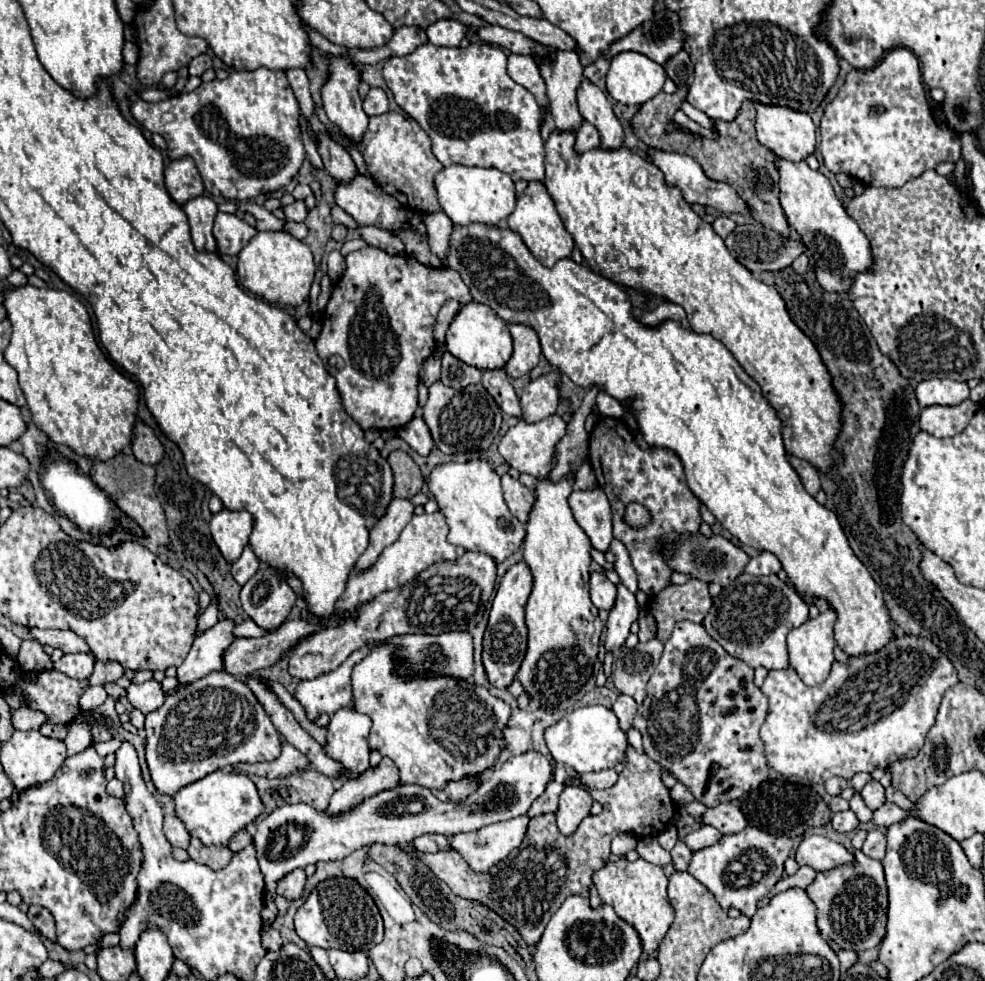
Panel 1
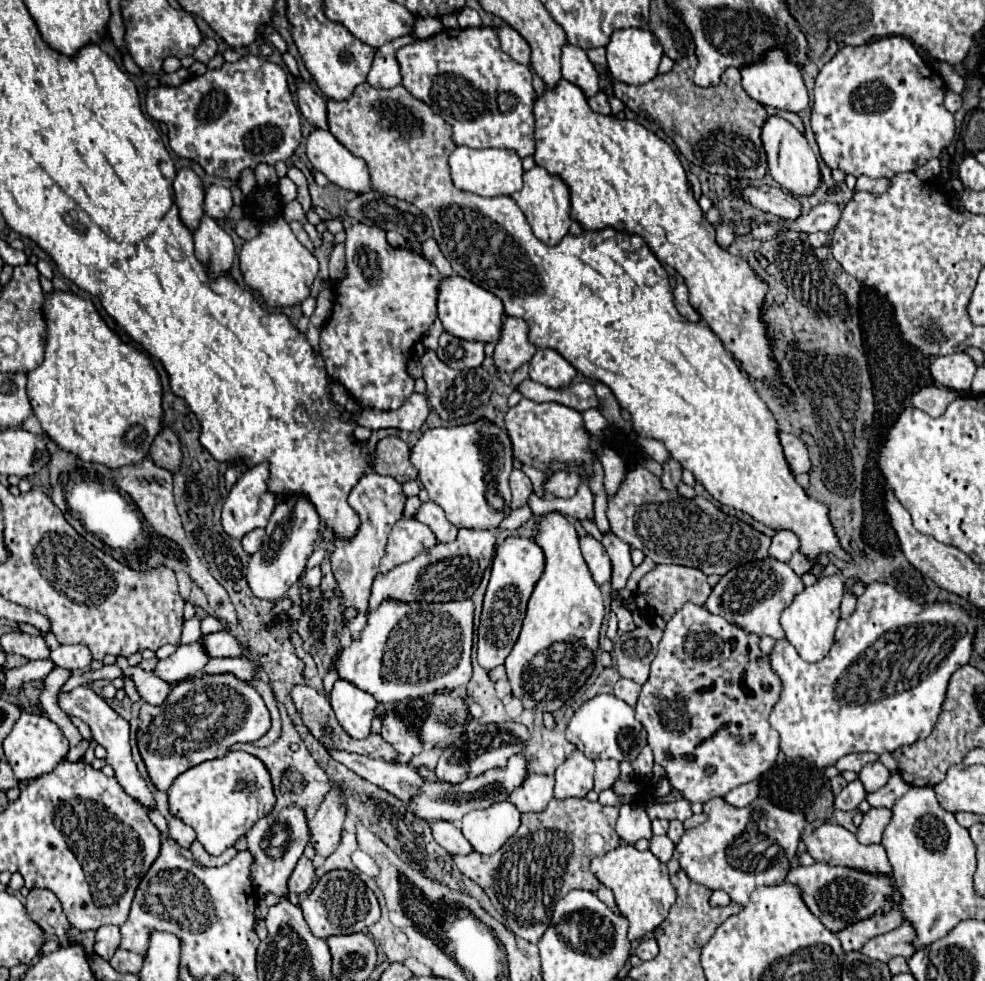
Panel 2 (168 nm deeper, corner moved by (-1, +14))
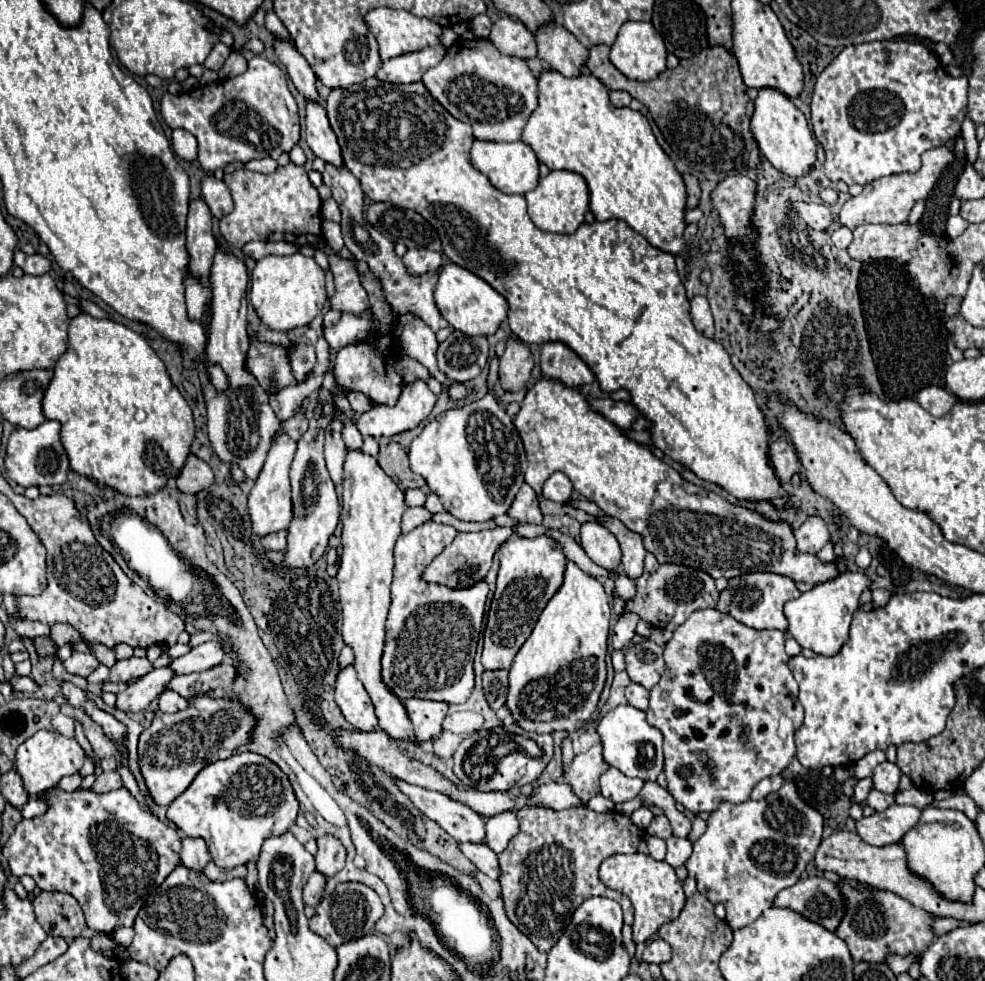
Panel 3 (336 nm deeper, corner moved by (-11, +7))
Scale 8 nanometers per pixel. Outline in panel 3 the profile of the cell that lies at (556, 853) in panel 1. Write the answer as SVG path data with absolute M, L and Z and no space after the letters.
M525 805L521 807L517 813L519 819L519 833L509 841L507 849L499 855L499 865L501 865L501 893L505 899L505 909L507 909L507 917L511 917L511 923L525 933L535 947L541 953L547 953L563 935L565 927L571 921L573 911L589 897L599 895L599 897L611 897L615 901L619 901L623 905L625 911L625 935L633 923L633 907L631 901L621 895L611 891L609 887L605 887L599 879L599 865L603 859L617 855L617 853L635 853L637 847L642 840L641 830L632 823L630 817L611 813L595 813L591 809L587 809L585 805L581 807L569 807L563 811L553 811L549 807L541 807L541 805Z

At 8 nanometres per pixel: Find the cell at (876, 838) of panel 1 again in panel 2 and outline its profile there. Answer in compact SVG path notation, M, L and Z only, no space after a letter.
M871 808L865 816L861 826L857 828L857 840L861 844L881 844L881 834L885 830L885 826L889 824L889 814L891 810L877 810Z

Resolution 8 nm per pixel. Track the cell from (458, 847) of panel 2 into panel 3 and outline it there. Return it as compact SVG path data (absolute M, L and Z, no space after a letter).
M463 843L461 851L477 865L477 869L481 873L485 873L487 877L491 877L493 881L499 879L501 871L499 871L499 861L497 855L487 847L487 845L471 845L471 843Z

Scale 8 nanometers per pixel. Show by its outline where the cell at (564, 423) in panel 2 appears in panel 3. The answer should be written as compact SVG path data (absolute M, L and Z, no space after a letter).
M539 379L527 389L521 411L515 417L515 427L523 439L529 459L525 483L531 485L537 495L541 491L541 483L545 483L551 473L563 471L571 479L575 491L579 491L589 501L595 501L607 515L623 521L627 529L643 535L647 551L651 551L659 563L679 563L693 569L703 569L705 573L711 573L713 579L733 579L753 571L769 571L787 575L793 581L817 585L839 575L835 563L823 563L815 555L797 553L793 529L789 523L769 521L751 509L729 503L709 489L693 485L691 481L683 479L681 473L671 465L657 459L647 447L629 439L617 425L607 421L601 413L593 411L587 403L587 397L579 389L567 387L553 379Z

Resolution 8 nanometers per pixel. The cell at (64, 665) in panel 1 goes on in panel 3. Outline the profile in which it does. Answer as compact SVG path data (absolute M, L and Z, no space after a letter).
M73 653L67 661L65 661L65 669L69 673L75 673L75 675L81 675L81 677L87 677L89 673L93 673L95 669L99 667L99 661L95 659L95 655L91 653Z

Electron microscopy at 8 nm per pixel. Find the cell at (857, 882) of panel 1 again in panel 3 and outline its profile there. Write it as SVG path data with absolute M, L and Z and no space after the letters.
M825 877L799 879L795 885L783 889L775 901L775 907L787 907L805 919L823 925L827 931L835 931L843 917L843 901L833 881Z

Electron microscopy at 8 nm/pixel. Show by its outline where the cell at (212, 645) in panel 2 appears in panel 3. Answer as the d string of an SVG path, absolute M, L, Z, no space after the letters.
M209 641L209 643L201 643L197 647L193 647L189 653L171 659L169 669L177 675L189 675L189 673L197 673L197 671L207 671L215 665L219 665L223 661L223 649L217 641Z

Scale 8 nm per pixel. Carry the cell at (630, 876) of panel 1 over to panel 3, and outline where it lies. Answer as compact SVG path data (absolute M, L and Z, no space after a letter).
M633 853L633 855L611 855L601 863L599 869L601 881L615 891L621 891L627 895L635 909L635 921L633 921L633 941L645 943L663 923L673 921L683 905L683 885L675 875L675 869L667 861L655 861L651 855Z

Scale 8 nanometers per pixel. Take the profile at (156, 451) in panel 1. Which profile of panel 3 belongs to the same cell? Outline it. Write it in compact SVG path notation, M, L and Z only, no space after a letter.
M191 455L191 457L187 459L187 465L181 469L181 473L179 473L179 477L177 477L177 487L179 487L179 491L183 491L183 493L197 495L199 491L211 487L211 485L213 485L213 479L215 479L215 477L213 477L211 467L209 467L205 461L201 461L199 457Z

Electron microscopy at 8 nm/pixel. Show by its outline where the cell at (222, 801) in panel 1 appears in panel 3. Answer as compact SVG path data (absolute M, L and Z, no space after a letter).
M251 751L233 753L227 759L209 763L197 773L193 783L167 807L167 819L173 821L187 837L201 837L207 843L211 861L223 869L247 865L249 861L255 863L259 859L263 841L287 833L295 825L297 815L299 801L293 793L287 775L273 761Z

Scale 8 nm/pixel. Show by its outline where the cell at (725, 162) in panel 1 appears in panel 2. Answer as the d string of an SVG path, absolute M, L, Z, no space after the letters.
M681 58L669 74L657 74L653 82L643 86L627 86L615 82L615 96L635 114L657 124L695 166L711 174L723 174L723 166L733 166L737 178L761 180L767 174L767 154L761 142L761 128L769 112L749 98L741 86L739 70L725 70L721 86L699 88L693 84L697 58Z

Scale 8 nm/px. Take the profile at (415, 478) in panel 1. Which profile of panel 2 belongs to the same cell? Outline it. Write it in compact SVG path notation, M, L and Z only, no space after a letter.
M387 436L377 442L375 458L377 466L375 470L381 476L391 476L397 482L409 482L417 478L417 470L413 468L411 460L411 448L407 442L403 442L399 436Z

